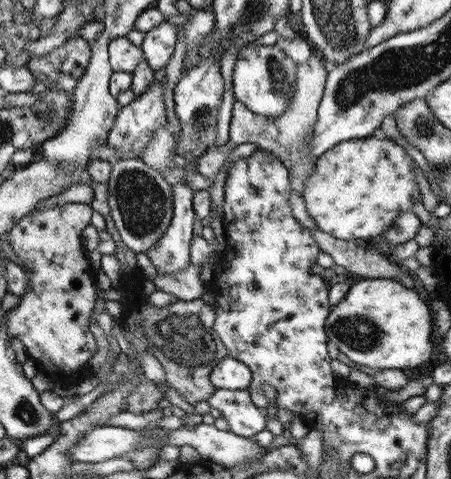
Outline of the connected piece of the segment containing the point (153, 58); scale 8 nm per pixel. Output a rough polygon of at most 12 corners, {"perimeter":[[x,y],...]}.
{"perimeter":[[179,20],[145,33],[140,49],[153,72],[167,64]]}

